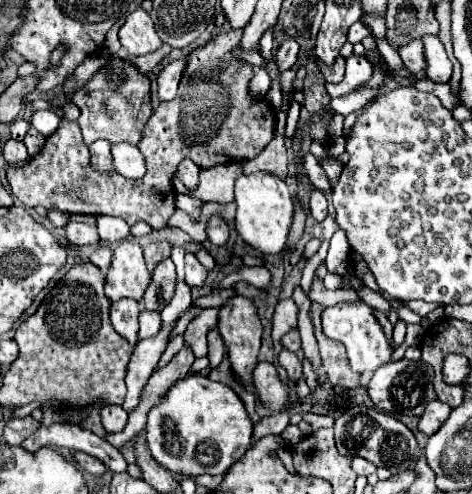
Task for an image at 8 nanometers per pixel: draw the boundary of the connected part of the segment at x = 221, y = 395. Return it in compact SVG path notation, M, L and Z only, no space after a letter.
M193 374L179 380L147 420L147 446L151 456L169 472L181 476L225 474L251 446L253 424L241 398L221 382Z

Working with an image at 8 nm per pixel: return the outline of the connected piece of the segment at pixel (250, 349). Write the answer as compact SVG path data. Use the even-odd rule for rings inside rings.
M231 296L221 308L219 308L219 332L225 340L225 346L229 350L229 360L233 366L233 372L243 384L251 384L251 372L257 364L257 352L261 346L261 320L257 316L257 306L253 300L245 296Z

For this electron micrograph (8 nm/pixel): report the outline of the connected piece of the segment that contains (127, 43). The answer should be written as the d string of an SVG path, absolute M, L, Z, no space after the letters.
M137 8L127 16L125 24L119 30L119 40L123 48L133 56L155 52L163 44L155 32L153 20L143 8Z

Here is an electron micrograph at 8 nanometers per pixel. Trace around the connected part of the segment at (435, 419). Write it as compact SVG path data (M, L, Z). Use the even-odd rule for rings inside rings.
M431 400L427 406L425 406L425 412L423 416L419 418L419 430L427 436L432 436L439 430L443 422L449 418L451 414L451 406L441 402L441 400Z

